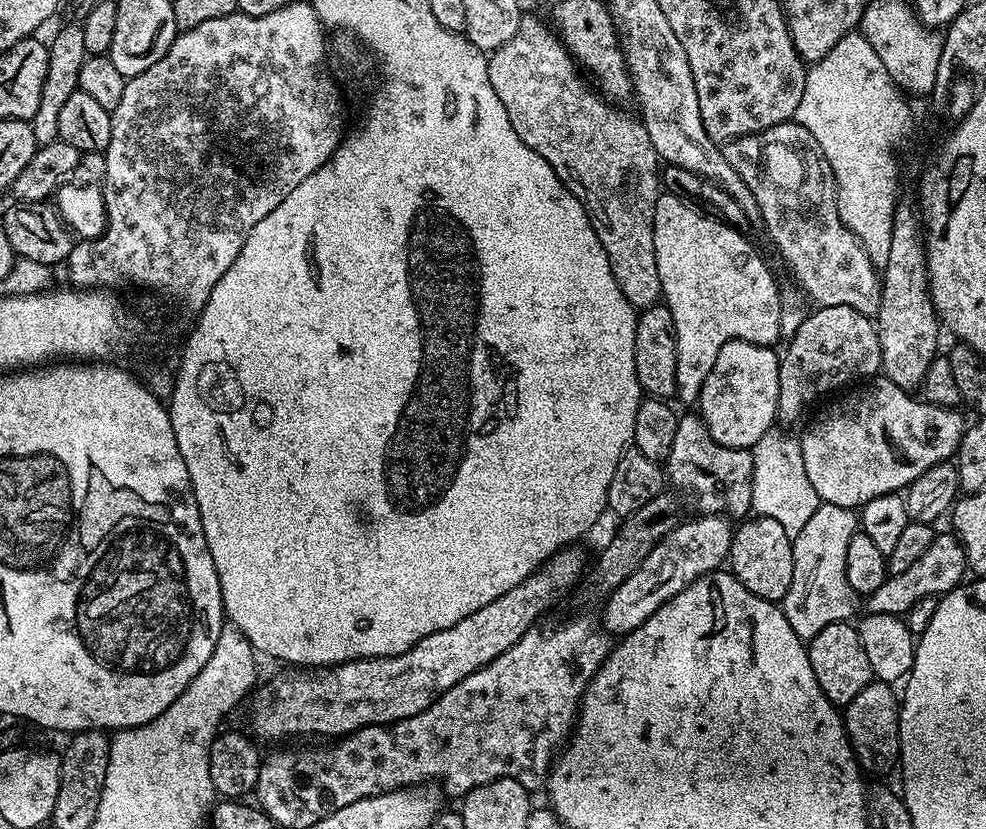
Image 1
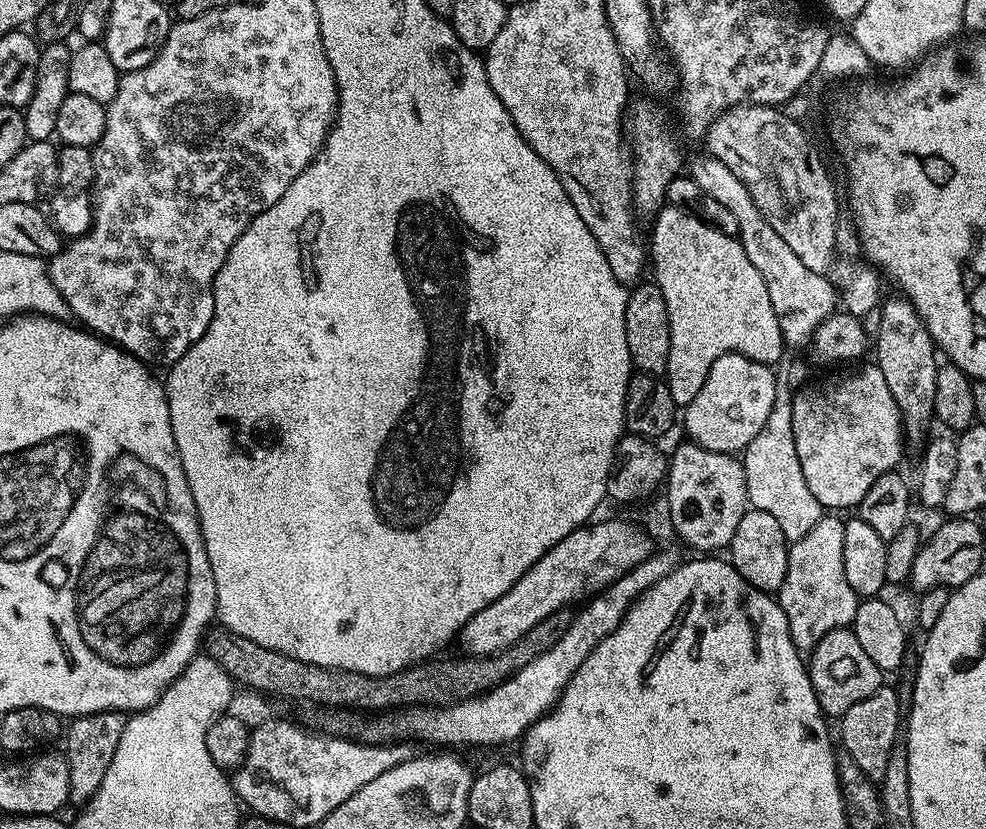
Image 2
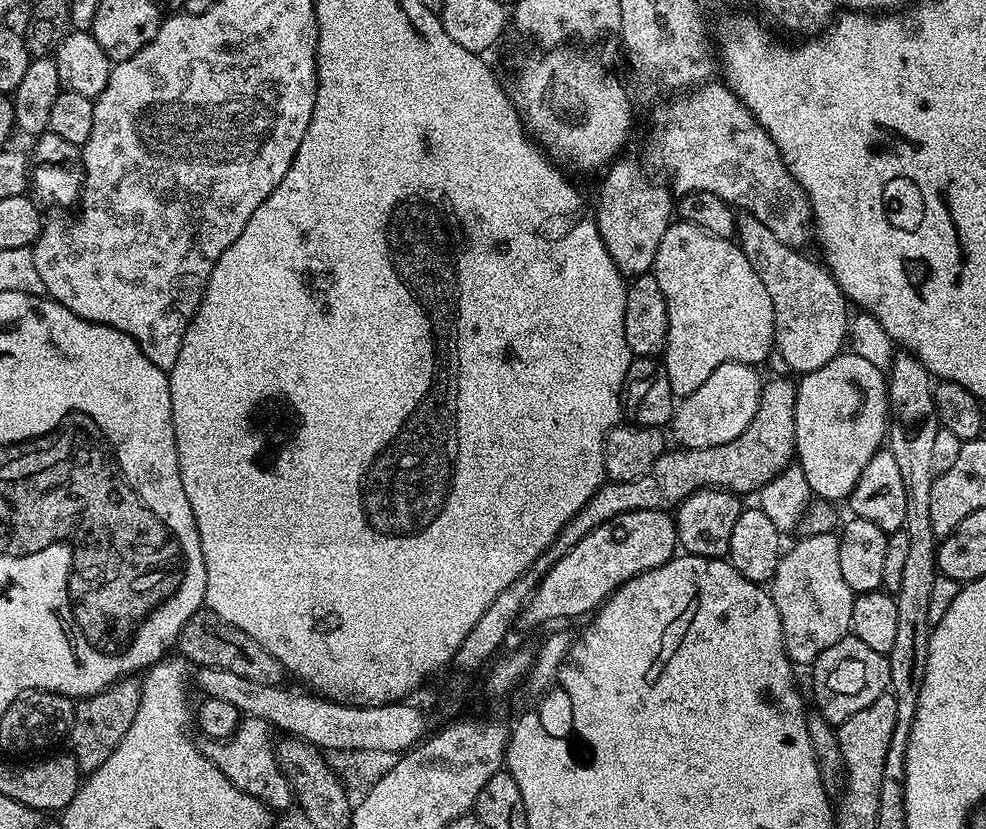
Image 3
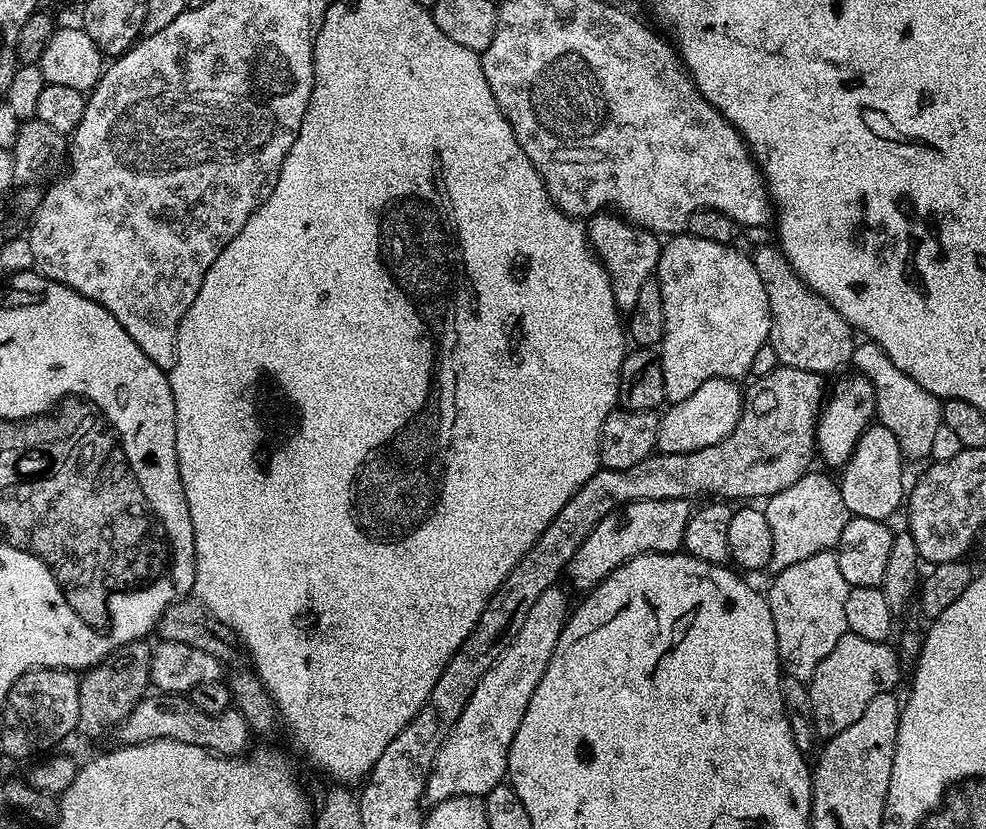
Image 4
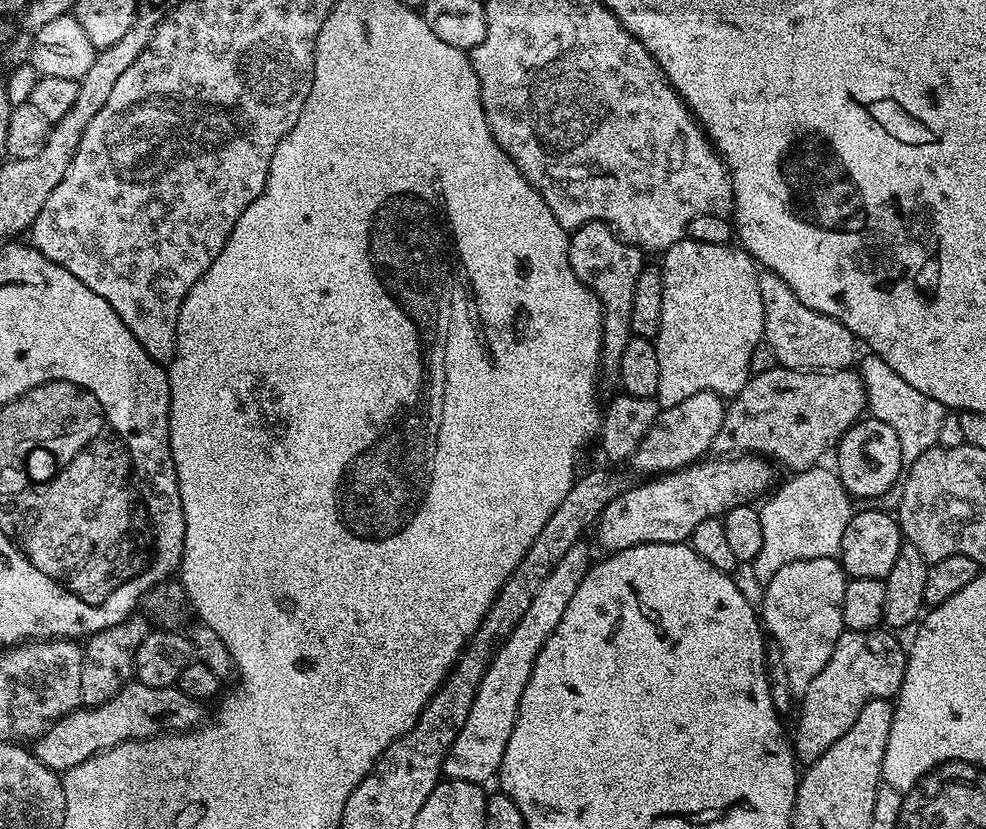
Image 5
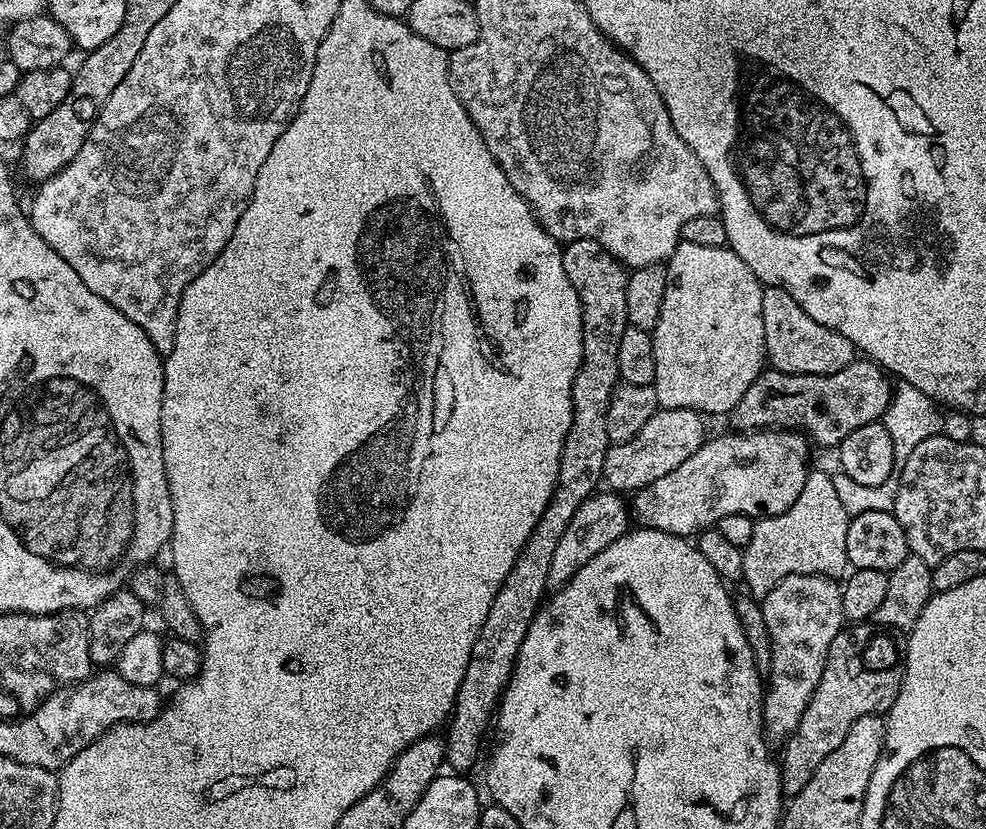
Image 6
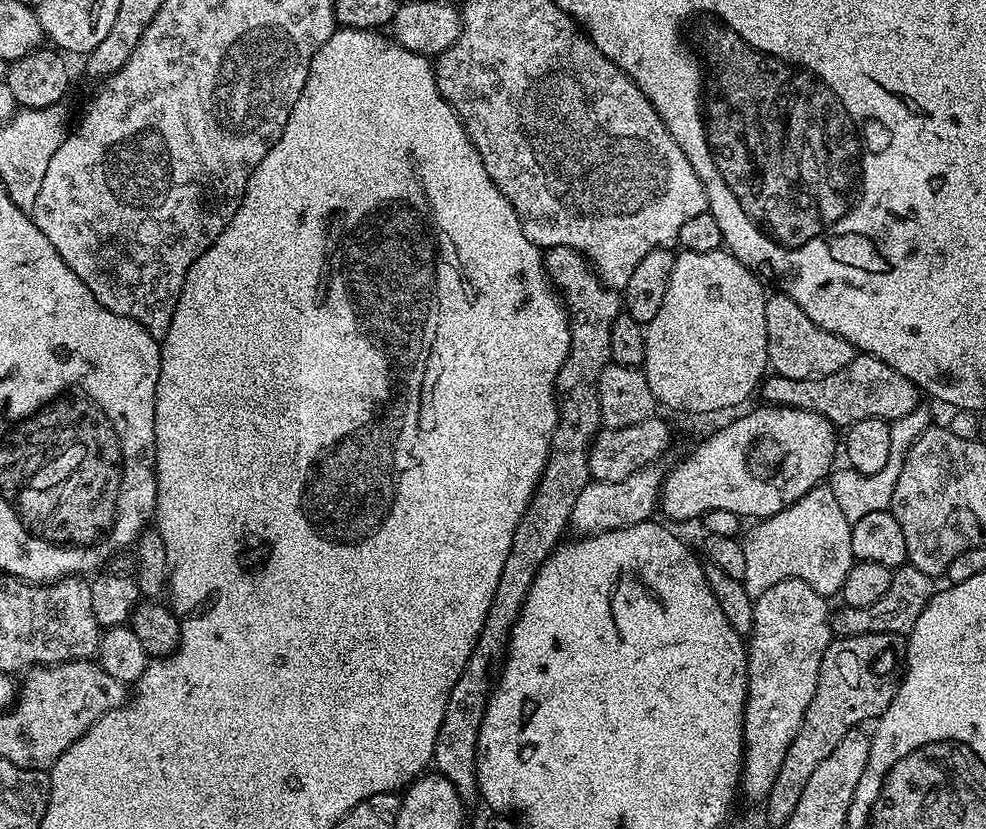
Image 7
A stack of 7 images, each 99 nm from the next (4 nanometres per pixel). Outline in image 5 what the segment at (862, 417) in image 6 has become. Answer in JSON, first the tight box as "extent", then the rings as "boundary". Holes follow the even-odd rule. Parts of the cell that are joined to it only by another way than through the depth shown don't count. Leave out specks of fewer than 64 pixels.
{"extent":[711,366,866,473],"boundary":[[[779,366],[771,367],[766,369],[765,372],[758,373],[759,371],[757,371],[755,374],[749,375],[746,386],[742,386],[740,393],[727,401],[724,409],[724,417],[722,418],[722,426],[718,426],[718,434],[714,438],[711,451],[720,458],[732,458],[737,454],[755,454],[765,458],[771,458],[773,461],[781,460],[789,468],[787,470],[789,473],[805,472],[807,468],[817,467],[823,461],[820,459],[827,452],[829,455],[830,450],[835,449],[836,445],[840,443],[840,439],[846,434],[846,430],[865,415],[866,401],[863,378],[860,377],[859,371],[853,370],[852,368],[844,368],[840,372],[799,372],[798,370],[790,370],[789,368]]]}

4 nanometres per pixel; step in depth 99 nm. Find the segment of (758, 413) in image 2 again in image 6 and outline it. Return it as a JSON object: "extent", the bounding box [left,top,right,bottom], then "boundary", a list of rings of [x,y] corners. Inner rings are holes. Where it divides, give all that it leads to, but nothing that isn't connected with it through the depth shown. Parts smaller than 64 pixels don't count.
{"extent":[603,408,706,494],"boundary":[[[660,408],[650,418],[650,422],[646,422],[646,426],[634,434],[634,438],[609,447],[604,463],[603,483],[611,491],[631,494],[642,486],[650,486],[650,482],[658,478],[666,478],[670,470],[682,466],[690,454],[703,446],[706,439],[704,420],[705,417],[694,410]]]}

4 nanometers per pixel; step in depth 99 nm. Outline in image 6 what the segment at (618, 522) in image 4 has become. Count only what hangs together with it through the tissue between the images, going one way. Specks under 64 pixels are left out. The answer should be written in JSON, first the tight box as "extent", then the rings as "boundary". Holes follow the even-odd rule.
{"extent":[630,428,810,537],"boundary":[[[766,428],[754,432],[728,430],[725,436],[705,439],[705,442],[682,466],[670,470],[666,478],[642,486],[630,496],[630,516],[637,525],[645,528],[657,528],[675,536],[695,537],[706,528],[715,526],[726,514],[746,514],[753,518],[777,516],[790,506],[802,494],[806,478],[810,471],[808,465],[808,448],[810,444],[799,431]]]}

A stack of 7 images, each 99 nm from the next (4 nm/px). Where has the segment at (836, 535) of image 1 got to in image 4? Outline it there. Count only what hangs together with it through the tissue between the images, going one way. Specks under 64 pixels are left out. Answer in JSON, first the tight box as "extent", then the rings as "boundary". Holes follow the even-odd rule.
{"extent":[766,551,849,682],"boundary":[[[835,551],[810,554],[794,566],[775,573],[772,585],[766,588],[770,614],[774,618],[774,634],[778,638],[780,663],[783,671],[802,682],[812,679],[818,662],[834,650],[838,638],[848,631],[846,626],[846,594],[849,587],[842,570],[838,570]]]}

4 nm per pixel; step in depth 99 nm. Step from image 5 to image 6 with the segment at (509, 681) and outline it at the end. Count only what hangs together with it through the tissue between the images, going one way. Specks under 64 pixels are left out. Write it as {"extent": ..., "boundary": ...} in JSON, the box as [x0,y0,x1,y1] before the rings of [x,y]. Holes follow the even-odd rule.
{"extent":[549,490,630,590],"boundary":[[[597,490],[574,510],[574,518],[570,518],[570,526],[558,538],[558,546],[554,549],[554,562],[550,562],[549,589],[555,590],[563,586],[594,554],[602,554],[610,542],[622,538],[630,528],[630,508],[625,497],[611,490]]]}

